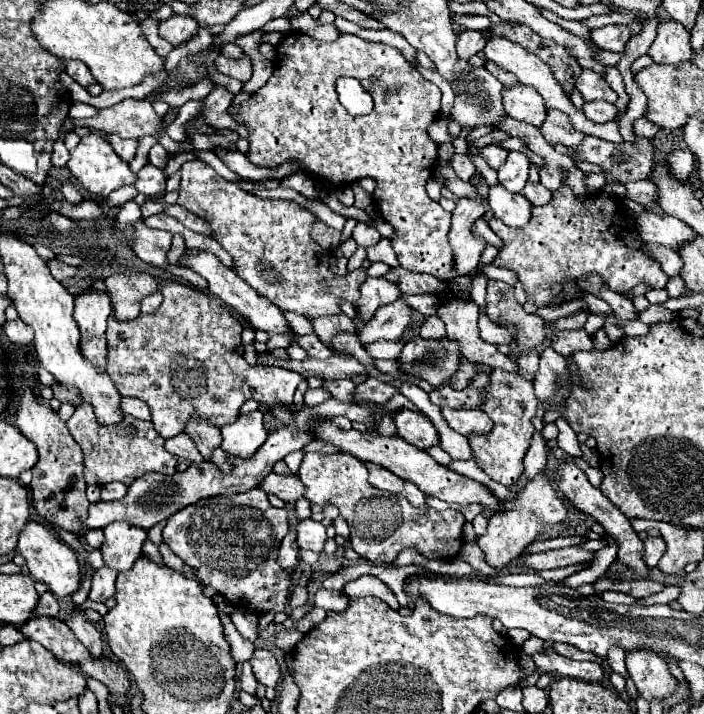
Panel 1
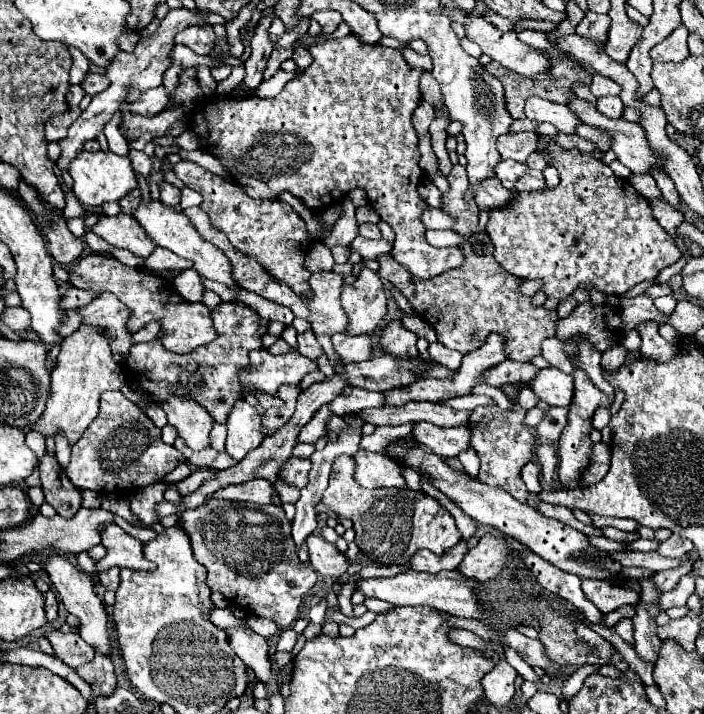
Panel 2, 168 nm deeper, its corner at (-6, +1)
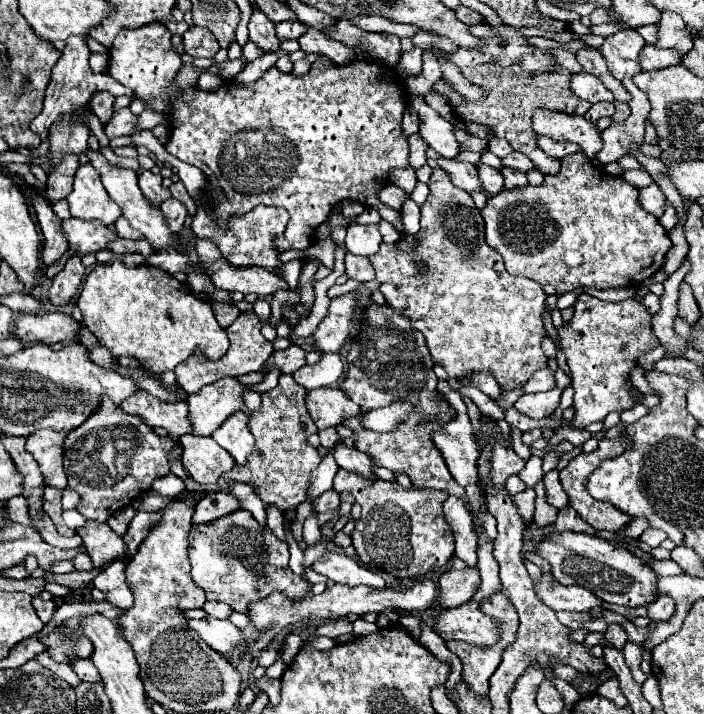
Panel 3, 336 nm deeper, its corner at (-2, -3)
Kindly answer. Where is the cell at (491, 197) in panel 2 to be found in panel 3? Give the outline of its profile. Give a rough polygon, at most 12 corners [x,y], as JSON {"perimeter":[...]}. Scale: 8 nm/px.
{"perimeter":[[439,160],[453,184],[467,194],[481,192],[481,180],[473,164]]}

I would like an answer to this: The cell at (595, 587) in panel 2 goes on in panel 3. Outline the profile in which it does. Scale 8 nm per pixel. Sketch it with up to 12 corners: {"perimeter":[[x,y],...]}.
{"perimeter":[[543,572],[537,596],[555,612],[589,612],[603,604],[581,586],[555,584]]}

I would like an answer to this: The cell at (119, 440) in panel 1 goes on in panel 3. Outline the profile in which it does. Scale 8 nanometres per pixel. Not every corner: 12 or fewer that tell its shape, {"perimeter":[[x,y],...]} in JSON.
{"perimeter":[[101,396],[63,444],[77,510],[107,522],[169,474],[173,440]]}

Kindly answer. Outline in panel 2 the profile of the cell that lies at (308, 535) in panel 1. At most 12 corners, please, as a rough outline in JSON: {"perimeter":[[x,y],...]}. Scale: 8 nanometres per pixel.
{"perimeter":[[315,534],[307,538],[309,564],[321,576],[347,572],[349,560]]}

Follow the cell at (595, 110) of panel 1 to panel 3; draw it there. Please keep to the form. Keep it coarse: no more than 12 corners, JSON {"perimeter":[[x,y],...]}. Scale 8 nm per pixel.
{"perimeter":[[597,102],[585,114],[589,122],[613,116],[613,102]]}

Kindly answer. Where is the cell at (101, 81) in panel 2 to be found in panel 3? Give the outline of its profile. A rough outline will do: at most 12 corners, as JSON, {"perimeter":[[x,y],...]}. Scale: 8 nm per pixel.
{"perimeter":[[93,92],[89,106],[105,124],[113,114],[115,96]]}

